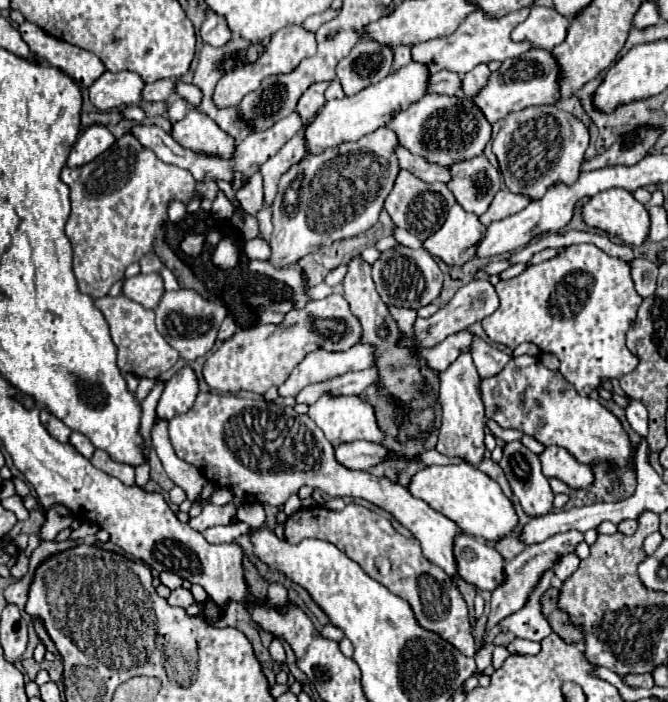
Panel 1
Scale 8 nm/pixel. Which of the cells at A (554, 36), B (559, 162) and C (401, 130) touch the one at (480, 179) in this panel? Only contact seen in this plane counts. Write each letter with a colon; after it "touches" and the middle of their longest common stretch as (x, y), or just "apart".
A: apart
B: touches (500, 177)
C: touches (465, 159)

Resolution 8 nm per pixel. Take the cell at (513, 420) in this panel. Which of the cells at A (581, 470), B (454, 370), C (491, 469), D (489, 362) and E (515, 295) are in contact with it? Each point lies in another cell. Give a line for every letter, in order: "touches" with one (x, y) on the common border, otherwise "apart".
A: touches (570, 453)
B: touches (481, 398)
C: apart
D: touches (497, 372)
E: touches (571, 384)

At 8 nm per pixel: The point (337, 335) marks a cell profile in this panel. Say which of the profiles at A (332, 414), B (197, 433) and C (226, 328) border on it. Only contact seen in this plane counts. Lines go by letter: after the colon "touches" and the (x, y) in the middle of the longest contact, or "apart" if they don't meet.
A: apart
B: touches (222, 393)
C: touches (231, 336)

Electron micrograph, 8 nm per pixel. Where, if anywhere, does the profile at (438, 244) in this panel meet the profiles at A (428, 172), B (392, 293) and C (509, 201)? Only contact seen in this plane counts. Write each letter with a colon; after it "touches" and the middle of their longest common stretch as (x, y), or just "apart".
A: apart
B: touches (427, 251)
C: touches (481, 221)

